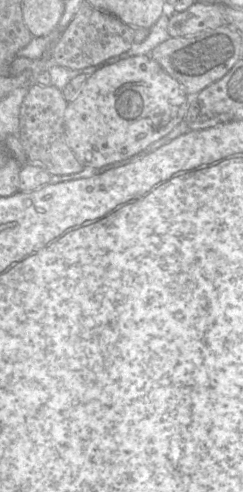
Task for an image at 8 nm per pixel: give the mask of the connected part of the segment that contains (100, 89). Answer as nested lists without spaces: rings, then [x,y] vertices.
[[[150,55],[129,57],[88,76],[78,96],[66,107],[66,142],[82,166],[101,168],[125,160],[166,136],[184,120],[187,108],[188,95],[182,86]]]

